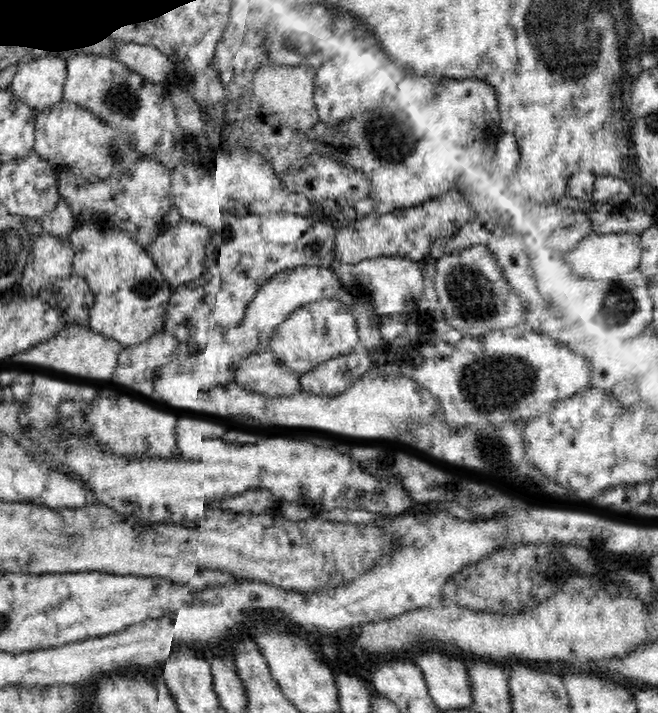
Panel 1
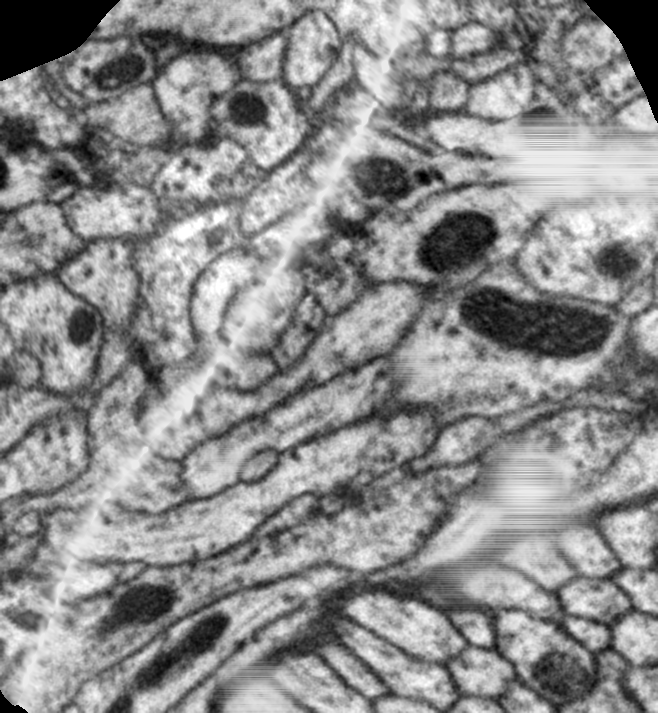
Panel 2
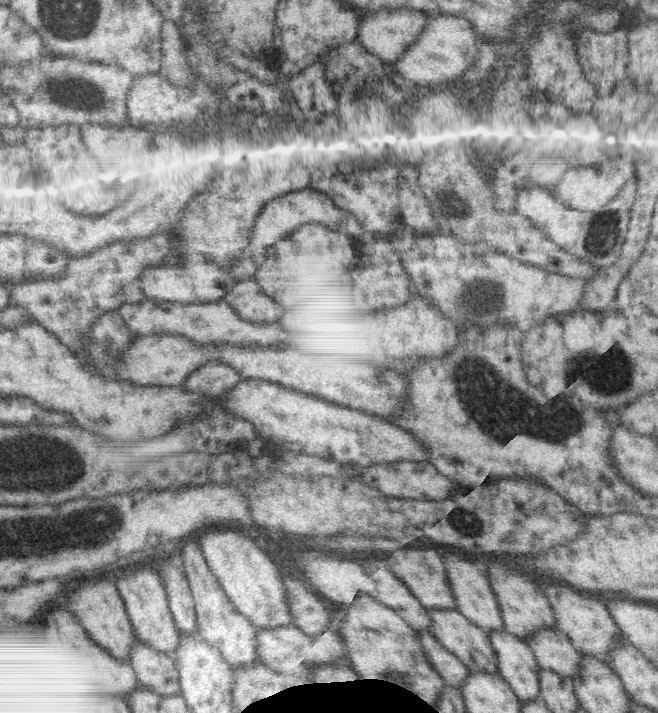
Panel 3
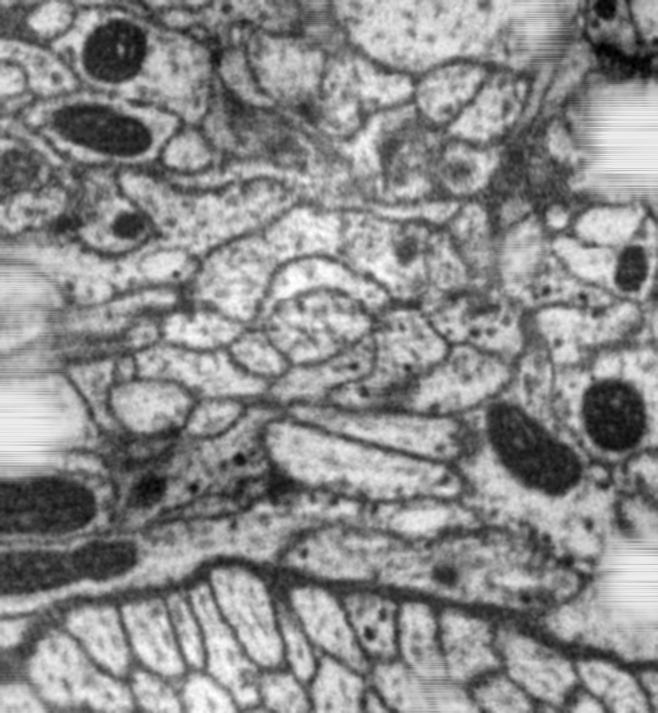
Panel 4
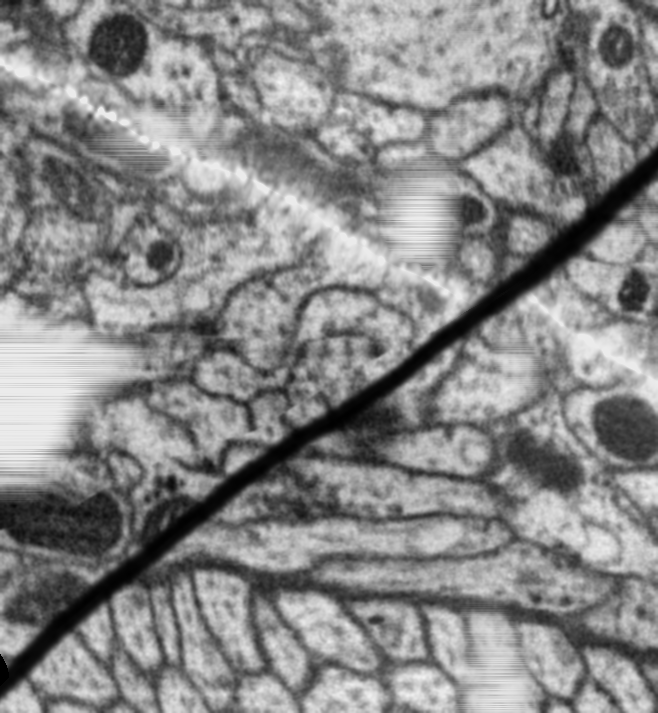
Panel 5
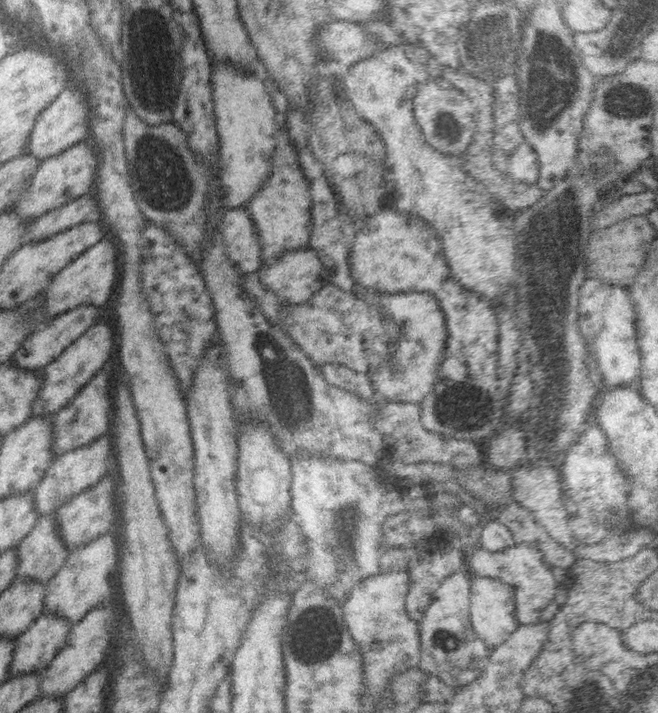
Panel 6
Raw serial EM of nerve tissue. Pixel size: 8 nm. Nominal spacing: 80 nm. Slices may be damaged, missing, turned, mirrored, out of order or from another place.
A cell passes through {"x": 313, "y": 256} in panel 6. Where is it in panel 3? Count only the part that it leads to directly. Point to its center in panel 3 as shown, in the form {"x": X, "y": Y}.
{"x": 251, "y": 303}

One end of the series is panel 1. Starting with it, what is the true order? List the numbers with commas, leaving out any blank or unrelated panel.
1, 2, 3, 4, 5, 6

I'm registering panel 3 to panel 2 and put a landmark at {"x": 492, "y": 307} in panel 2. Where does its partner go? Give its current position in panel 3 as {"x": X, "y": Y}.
{"x": 477, "y": 375}

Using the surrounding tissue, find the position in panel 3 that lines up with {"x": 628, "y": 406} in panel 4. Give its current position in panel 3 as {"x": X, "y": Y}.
{"x": 619, "y": 357}

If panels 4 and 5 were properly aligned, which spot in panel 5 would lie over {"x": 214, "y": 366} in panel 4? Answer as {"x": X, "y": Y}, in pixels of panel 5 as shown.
{"x": 236, "y": 415}

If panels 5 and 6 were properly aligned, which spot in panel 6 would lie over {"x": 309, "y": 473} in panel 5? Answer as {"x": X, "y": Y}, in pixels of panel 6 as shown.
{"x": 215, "y": 333}

